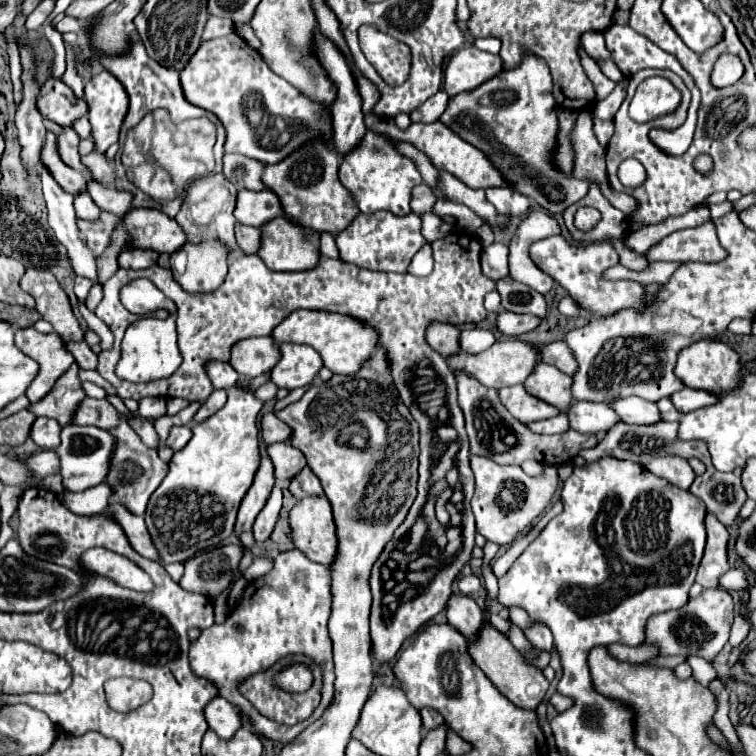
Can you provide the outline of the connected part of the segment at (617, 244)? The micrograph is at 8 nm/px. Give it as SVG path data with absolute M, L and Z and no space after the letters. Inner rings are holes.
M617 239L617 241L611 241L611 243L613 243L615 251L619 253L623 267L627 267L627 269L631 269L631 271L645 271L645 269L647 269L647 259L645 259L641 253L629 251L629 249L623 245L623 241L619 241L619 239Z

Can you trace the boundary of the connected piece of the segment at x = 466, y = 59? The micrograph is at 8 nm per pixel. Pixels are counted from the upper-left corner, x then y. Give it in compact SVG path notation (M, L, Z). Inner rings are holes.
M473 45L459 49L447 63L443 89L449 97L463 91L473 91L481 83L493 79L503 71L503 59L493 53L485 53Z

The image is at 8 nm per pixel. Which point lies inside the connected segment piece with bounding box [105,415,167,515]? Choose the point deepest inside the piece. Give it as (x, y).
(136, 471)

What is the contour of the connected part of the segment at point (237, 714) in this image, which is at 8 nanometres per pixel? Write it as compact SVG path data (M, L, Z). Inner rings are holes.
M215 697L207 707L205 707L205 717L209 727L221 737L221 739L231 739L239 727L243 727L243 715L239 707L229 703L223 697Z

